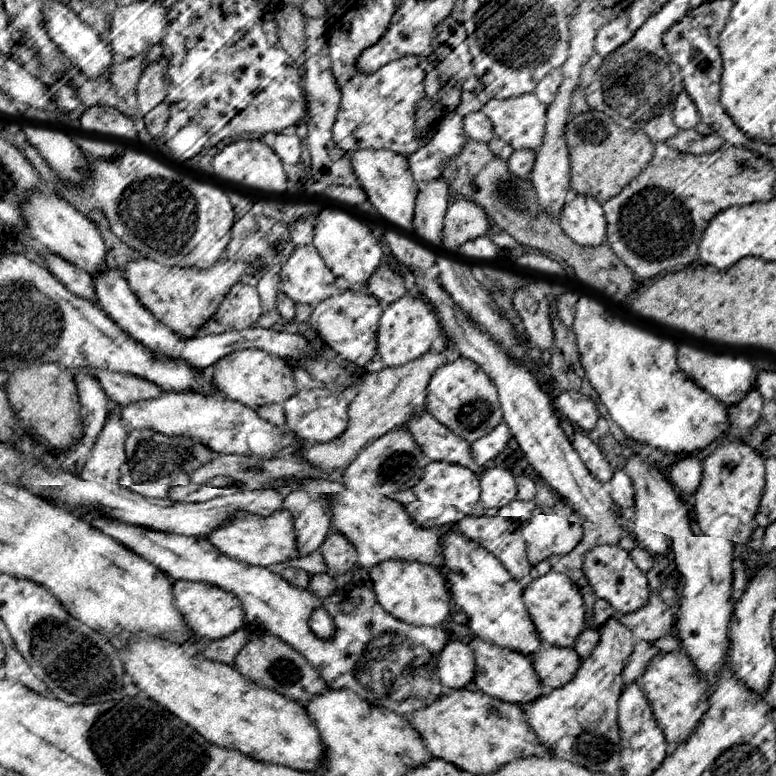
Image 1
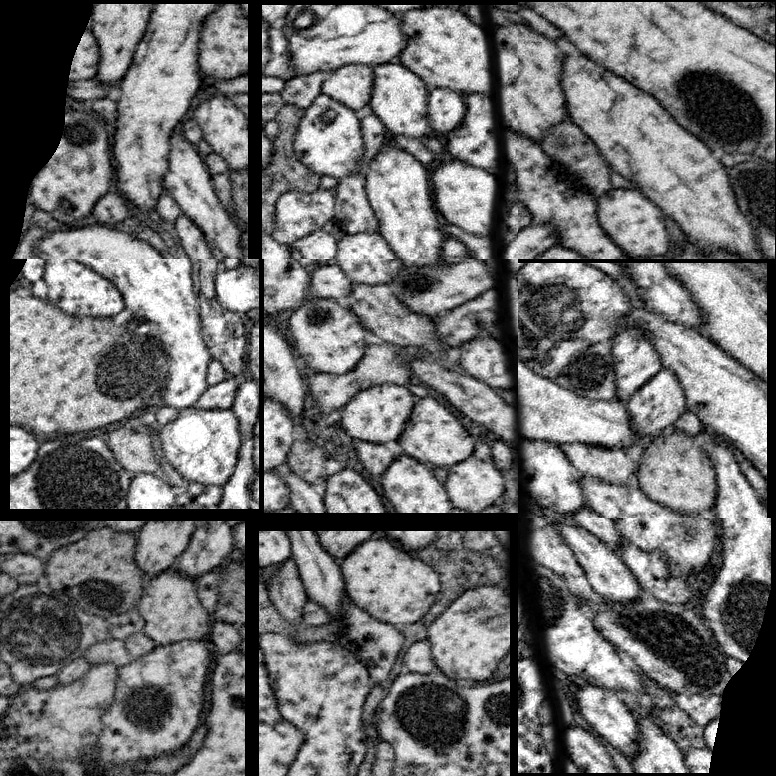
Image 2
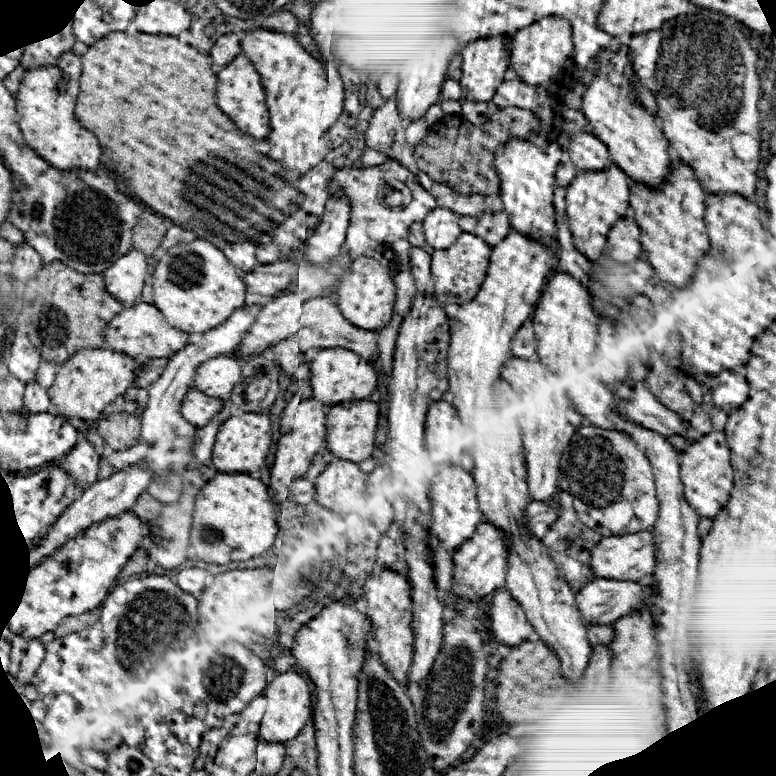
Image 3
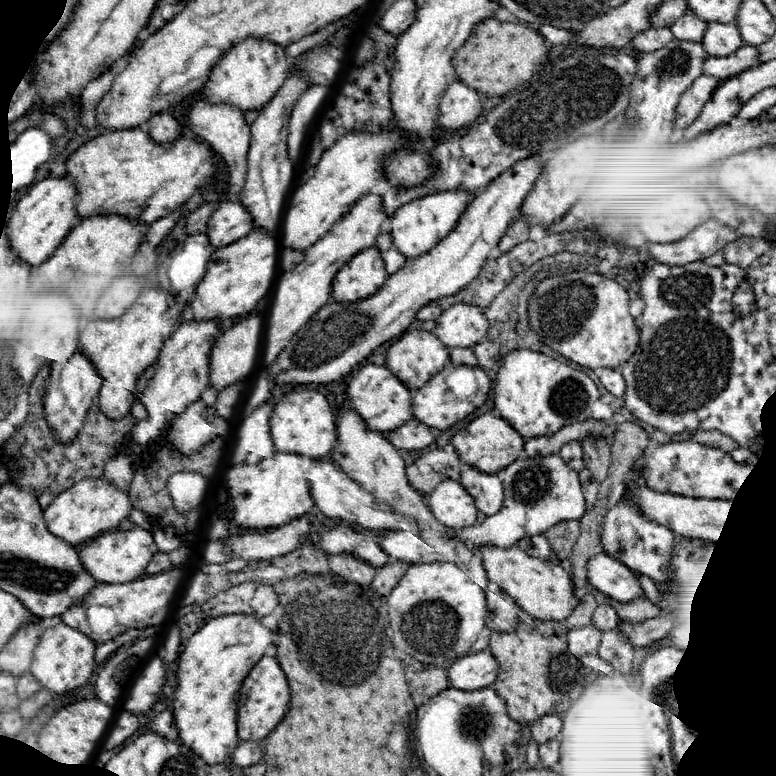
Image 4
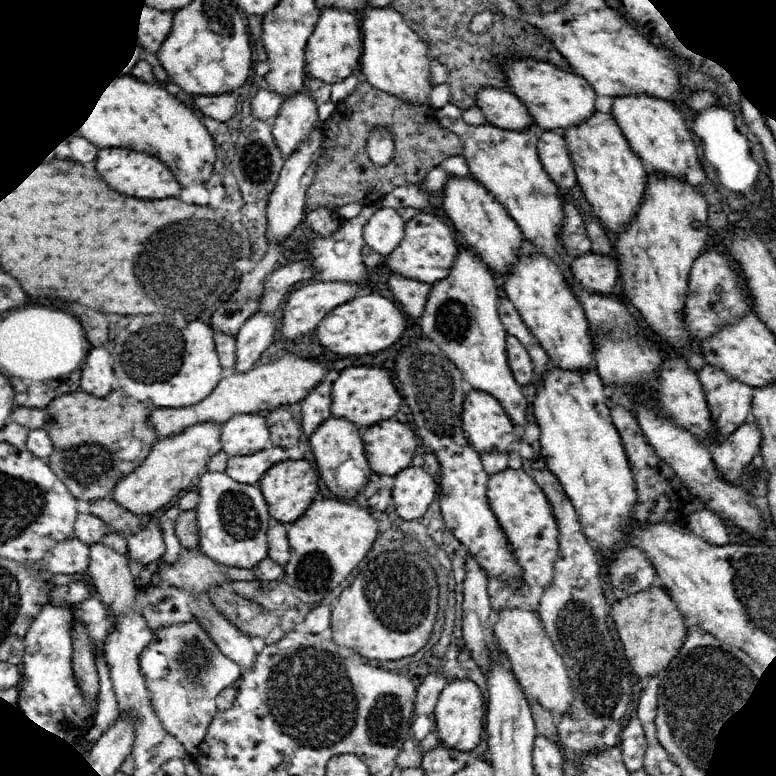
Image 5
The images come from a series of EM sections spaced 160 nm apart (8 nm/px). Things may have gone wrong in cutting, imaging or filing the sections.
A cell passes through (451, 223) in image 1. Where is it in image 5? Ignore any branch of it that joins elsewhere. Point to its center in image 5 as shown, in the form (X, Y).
(247, 469)

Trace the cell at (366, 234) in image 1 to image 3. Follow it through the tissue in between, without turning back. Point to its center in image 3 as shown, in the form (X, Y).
(302, 425)

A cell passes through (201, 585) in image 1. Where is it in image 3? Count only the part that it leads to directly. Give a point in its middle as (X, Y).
(707, 477)

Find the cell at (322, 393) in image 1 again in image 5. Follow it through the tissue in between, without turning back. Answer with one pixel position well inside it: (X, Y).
(486, 426)

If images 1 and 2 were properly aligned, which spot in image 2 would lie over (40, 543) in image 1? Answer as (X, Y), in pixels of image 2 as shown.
(758, 331)

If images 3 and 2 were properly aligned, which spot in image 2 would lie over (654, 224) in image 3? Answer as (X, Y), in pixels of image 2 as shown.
(465, 81)

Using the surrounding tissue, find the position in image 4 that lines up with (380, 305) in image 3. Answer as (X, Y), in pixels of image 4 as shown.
(299, 424)

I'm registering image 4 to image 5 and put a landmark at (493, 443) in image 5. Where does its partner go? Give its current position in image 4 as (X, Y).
(381, 258)

